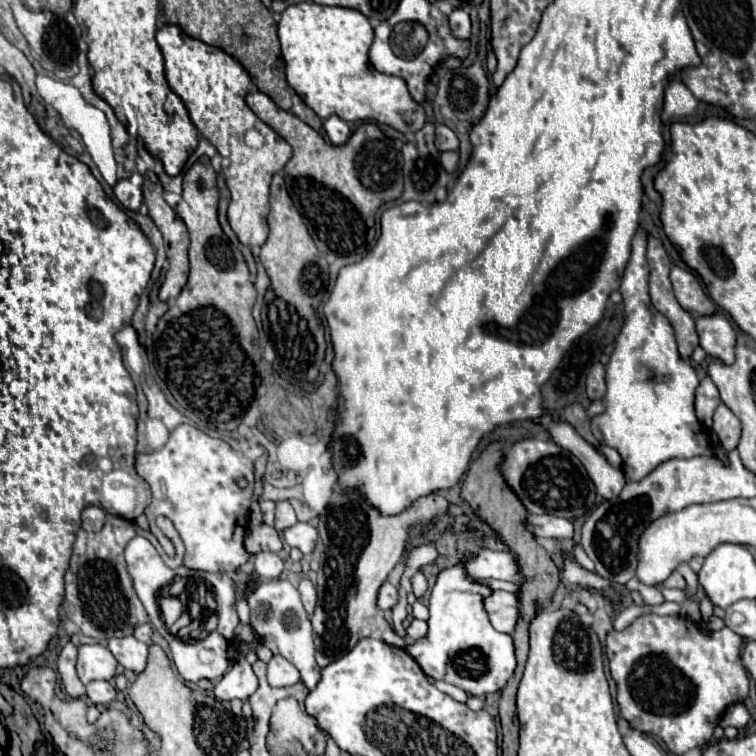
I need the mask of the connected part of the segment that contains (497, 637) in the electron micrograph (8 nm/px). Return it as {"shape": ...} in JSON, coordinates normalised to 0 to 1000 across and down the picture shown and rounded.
{"shape":[[[611,746],[590,751],[582,757],[566,796],[566,839],[537,854],[537,862],[556,878],[563,894],[595,902],[624,921],[664,913],[683,884],[677,841],[651,831],[638,804],[640,786],[648,786],[648,778],[630,772],[614,757]]]}

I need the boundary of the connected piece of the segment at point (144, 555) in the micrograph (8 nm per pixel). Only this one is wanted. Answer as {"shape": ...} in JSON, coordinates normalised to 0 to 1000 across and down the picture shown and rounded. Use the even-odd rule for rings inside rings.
{"shape":[[[180,709],[169,717],[167,728],[167,746],[169,759],[175,762],[180,786],[185,791],[201,827],[209,833],[220,833],[213,820],[212,804],[208,790],[214,775],[230,767],[230,762],[259,762],[249,751],[238,749],[235,754],[225,754],[214,738],[209,735],[201,717],[190,709]]]}

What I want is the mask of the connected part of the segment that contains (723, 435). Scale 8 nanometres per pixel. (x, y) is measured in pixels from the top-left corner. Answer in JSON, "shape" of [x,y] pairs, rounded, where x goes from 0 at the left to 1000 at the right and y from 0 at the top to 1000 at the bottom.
{"shape":[[[952,534],[944,545],[944,571],[950,574],[955,590],[960,595],[971,595],[979,582],[979,556],[960,534]]]}

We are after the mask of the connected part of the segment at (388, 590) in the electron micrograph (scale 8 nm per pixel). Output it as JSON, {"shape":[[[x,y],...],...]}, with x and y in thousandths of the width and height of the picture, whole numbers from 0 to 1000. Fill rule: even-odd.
{"shape":[[[508,770],[505,778],[500,780],[500,804],[503,807],[513,807],[524,796],[526,796],[526,780],[516,770]]]}

